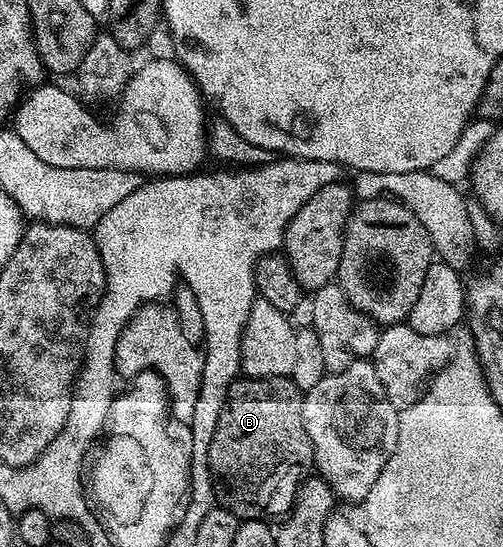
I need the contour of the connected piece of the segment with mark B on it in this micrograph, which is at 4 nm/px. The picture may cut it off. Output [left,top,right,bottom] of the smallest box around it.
[209,376,314,521]

